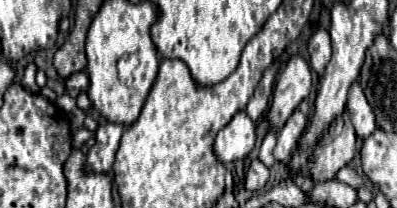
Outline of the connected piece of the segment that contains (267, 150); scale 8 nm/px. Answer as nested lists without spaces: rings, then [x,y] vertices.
[[[271,130],[264,138],[259,152],[259,160],[270,168],[275,163],[273,150],[277,143],[277,137],[280,131]]]

